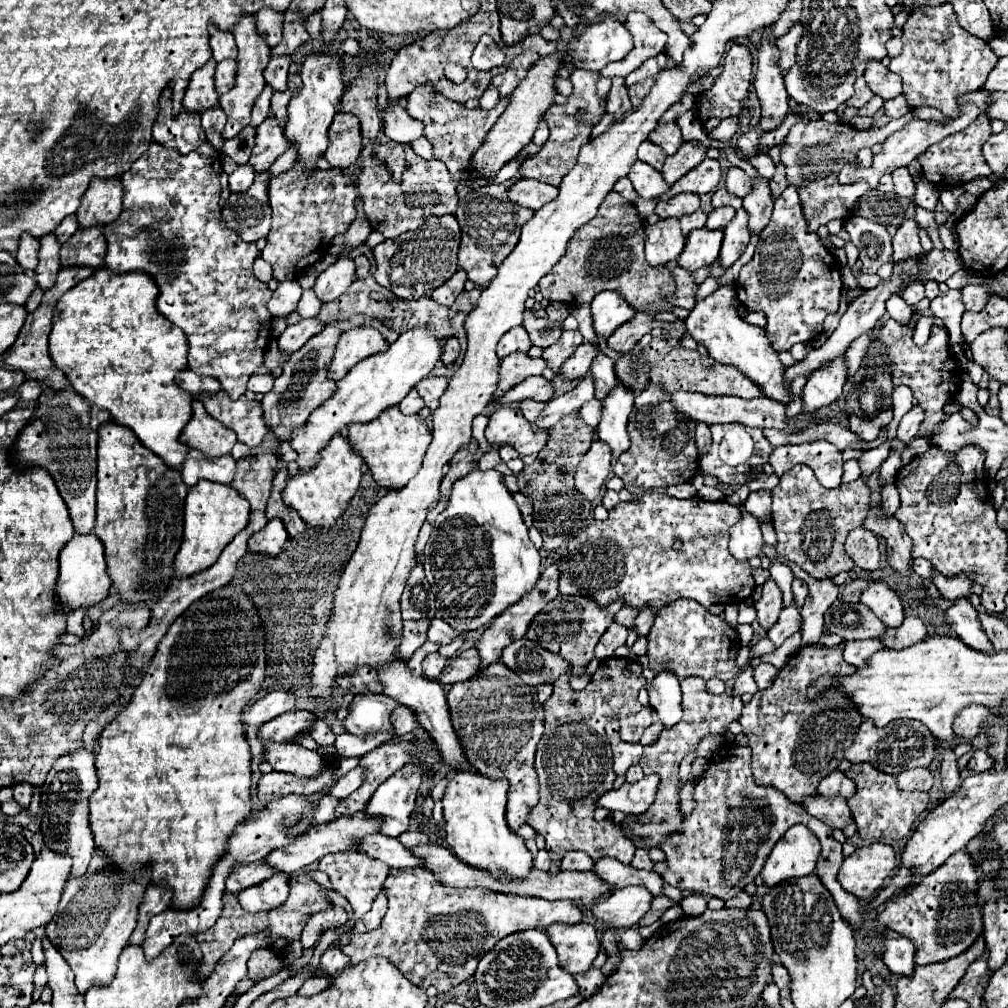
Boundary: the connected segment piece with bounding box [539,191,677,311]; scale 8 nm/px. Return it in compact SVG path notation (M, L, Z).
M609 191L597 215L575 231L567 243L567 253L539 281L541 295L555 303L583 305L591 303L601 291L617 291L635 311L643 311L657 301L671 303L677 289L673 273L665 265L653 267L645 261L643 241L643 221L635 205L625 201L617 191Z

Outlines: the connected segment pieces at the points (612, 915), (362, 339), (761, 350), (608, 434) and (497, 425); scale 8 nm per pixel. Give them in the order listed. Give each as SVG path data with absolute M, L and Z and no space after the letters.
M625 887L591 905L591 913L607 927L627 929L649 911L653 895L645 887Z
M371 325L343 331L339 337L339 343L335 347L331 365L329 365L329 377L333 381L339 381L355 363L359 363L361 359L365 359L369 355L383 351L385 347L389 347L389 343Z
M733 283L721 285L717 291L713 291L705 299L697 301L693 311L685 319L687 333L697 343L703 343L715 361L725 363L725 365L735 365L737 369L741 369L749 379L753 379L763 389L765 397L781 401L781 403L789 403L791 401L791 389L785 385L785 379L783 379L785 367L781 365L777 351L771 347L771 341L767 339L763 329L749 325L737 313L737 305L739 303L737 303L735 285Z
M615 385L603 401L603 415L597 425L597 435L601 441L611 445L615 459L629 449L627 419L633 409L633 403L635 393L631 389L625 389L625 385Z
M501 407L489 417L485 437L493 445L511 443L521 455L533 455L547 445L549 431L533 429L533 423L529 423L519 409Z

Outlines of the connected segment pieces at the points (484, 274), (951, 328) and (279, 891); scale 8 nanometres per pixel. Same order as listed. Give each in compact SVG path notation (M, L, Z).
M513 179L505 183L487 183L471 189L465 197L459 199L459 207L455 211L455 217L461 225L461 247L459 247L459 267L465 269L467 277L477 287L487 287L489 281L497 275L499 265L505 261L505 257L515 249L519 241L521 227L533 217L533 209L521 207L517 203L511 203L507 197L507 189L513 185Z
M947 291L941 293L939 297L935 297L931 301L931 311L935 317L939 317L951 337L951 347L959 347L959 341L963 339L961 331L959 331L959 323L961 323L961 315L965 309L957 309L957 305L961 305L961 293L959 291Z
M275 873L273 877L261 881L261 885L253 885L237 893L237 899L245 911L257 913L275 909L287 899L287 895L289 895L289 877L285 877L285 873Z

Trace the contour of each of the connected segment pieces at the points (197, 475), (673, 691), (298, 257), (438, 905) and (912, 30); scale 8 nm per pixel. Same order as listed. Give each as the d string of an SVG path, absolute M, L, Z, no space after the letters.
M191 449L183 463L183 481L191 487L199 479L209 479L217 483L231 483L235 477L235 459L231 455L209 459L201 451Z
M655 673L653 681L647 685L647 693L649 705L657 711L665 727L671 727L681 719L681 689L675 673Z
M295 161L289 171L271 177L267 193L273 209L273 225L261 257L273 265L273 277L277 281L295 279L307 267L325 257L331 239L337 233L347 231L351 221L357 217L355 181L339 169L305 171L305 167Z
M401 869L401 871L391 871L389 873L389 877L385 879L385 889L387 889L387 897L389 897L389 909L387 909L387 913L385 913L385 917L383 917L383 921L381 921L381 925L377 927L377 929L373 929L373 931L367 931L367 933L363 933L363 935L353 935L353 939L349 941L349 945L345 945L341 951L351 959L351 965L355 965L355 963L361 963L361 961L365 961L365 959L369 959L369 957L379 957L379 955L383 955L383 957L387 957L411 983L415 983L415 985L419 985L419 987L423 987L423 989L427 989L429 985L435 985L437 987L437 991L439 993L447 993L453 985L459 985L459 983L463 983L467 977L471 977L473 973L475 973L475 963L477 963L477 959L481 959L489 949L493 949L493 945L501 939L501 937L507 937L509 933L515 933L515 931L523 931L523 929L531 929L531 927L535 927L535 929L545 929L545 927L549 927L549 925L553 925L553 923L565 923L565 925L575 925L575 923L579 923L581 919L583 919L583 911L581 911L581 907L577 907L575 903L571 903L571 901L545 901L545 899L541 899L541 897L521 897L521 895L505 895L505 893L495 893L495 891L489 891L489 889L485 889L485 887L473 887L473 889L457 889L457 887L449 887L449 885L441 885L441 881L437 881L435 877L433 877L433 873L429 873L429 869Z
M943 3L939 7L915 7L903 27L901 41L903 51L891 59L889 71L901 75L907 105L911 109L935 107L947 117L959 117L959 97L981 89L983 81L989 77L989 71L999 61L987 41L971 35L957 23L951 3Z

